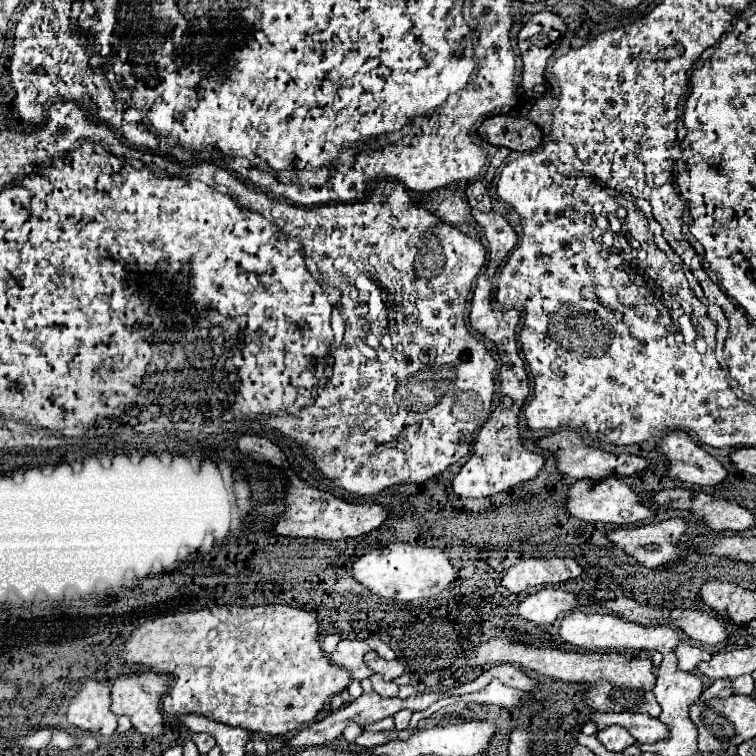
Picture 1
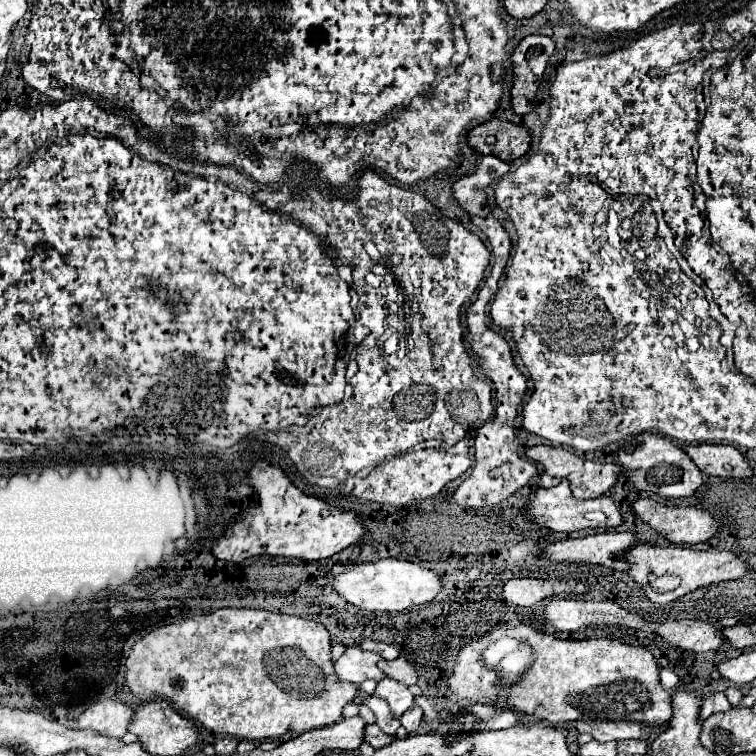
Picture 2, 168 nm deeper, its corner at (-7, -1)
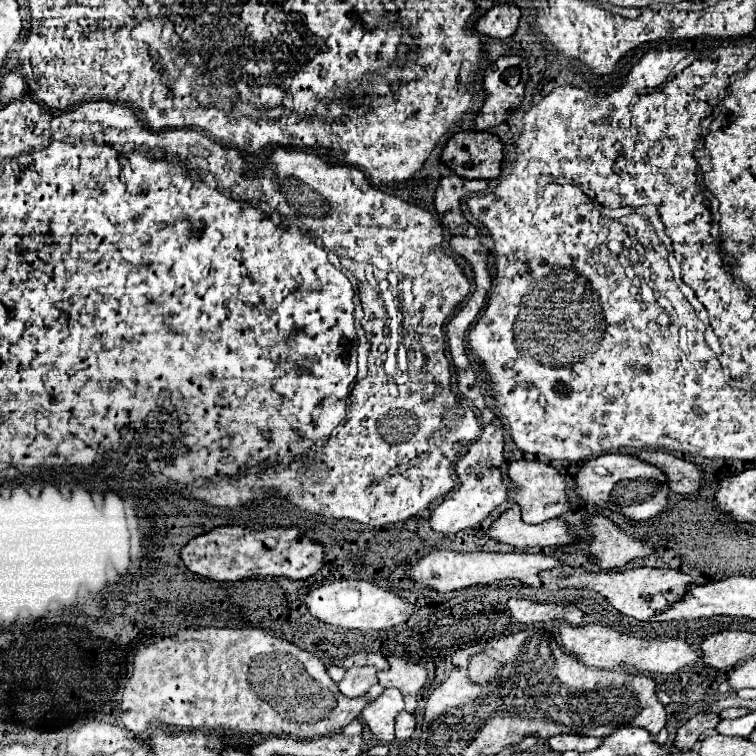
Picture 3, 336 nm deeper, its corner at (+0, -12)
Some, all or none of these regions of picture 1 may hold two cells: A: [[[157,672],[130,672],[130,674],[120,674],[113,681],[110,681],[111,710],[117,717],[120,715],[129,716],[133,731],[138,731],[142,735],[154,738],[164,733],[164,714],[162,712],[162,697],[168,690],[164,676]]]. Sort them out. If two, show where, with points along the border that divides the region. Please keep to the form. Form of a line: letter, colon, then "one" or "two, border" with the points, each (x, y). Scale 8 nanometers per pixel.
A: one

